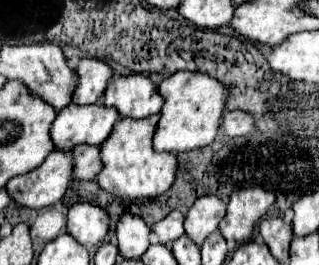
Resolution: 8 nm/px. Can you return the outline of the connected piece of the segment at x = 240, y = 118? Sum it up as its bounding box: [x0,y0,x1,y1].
[221,110,255,138]

